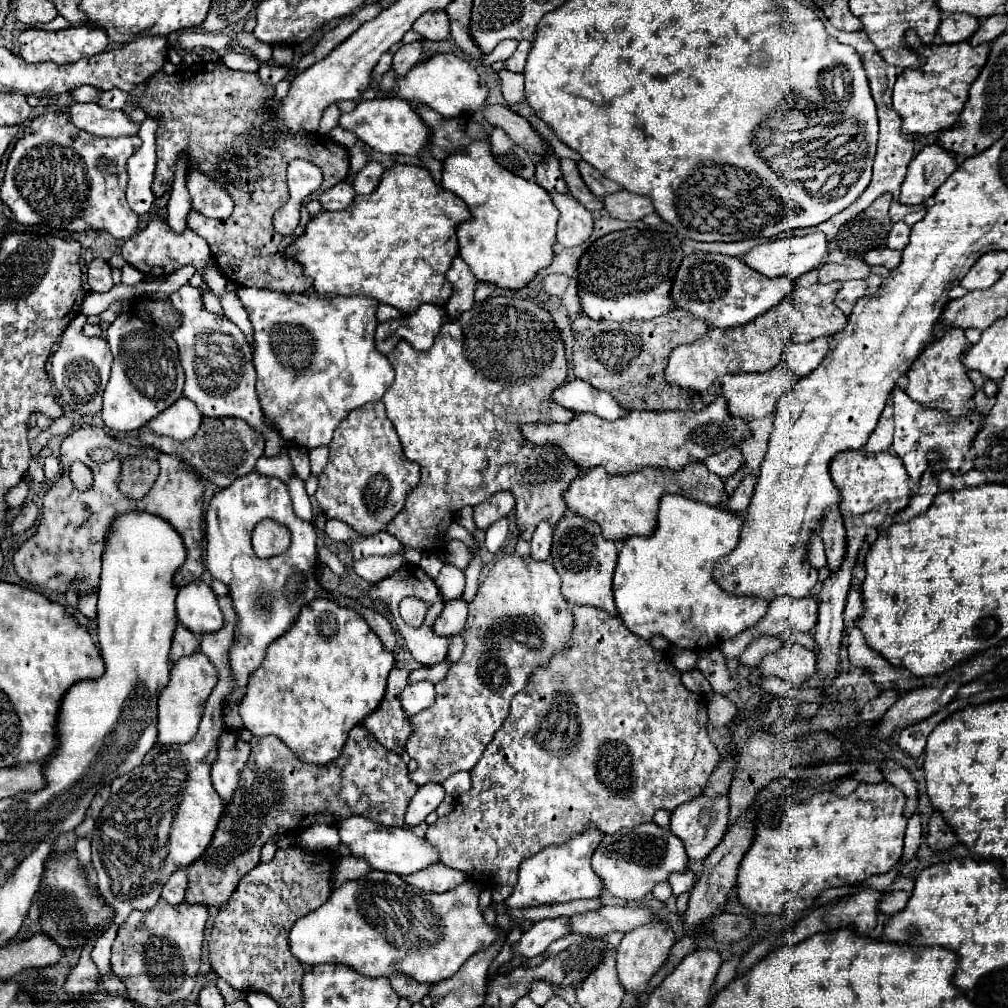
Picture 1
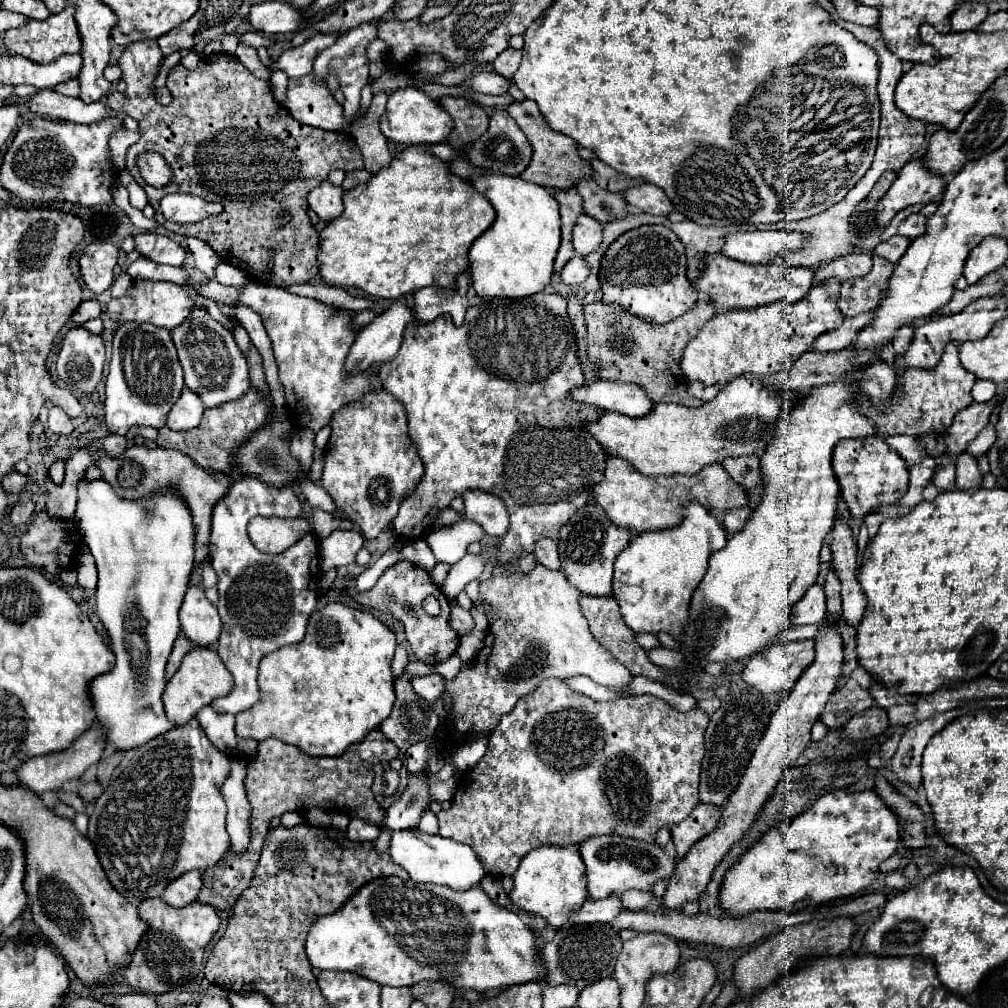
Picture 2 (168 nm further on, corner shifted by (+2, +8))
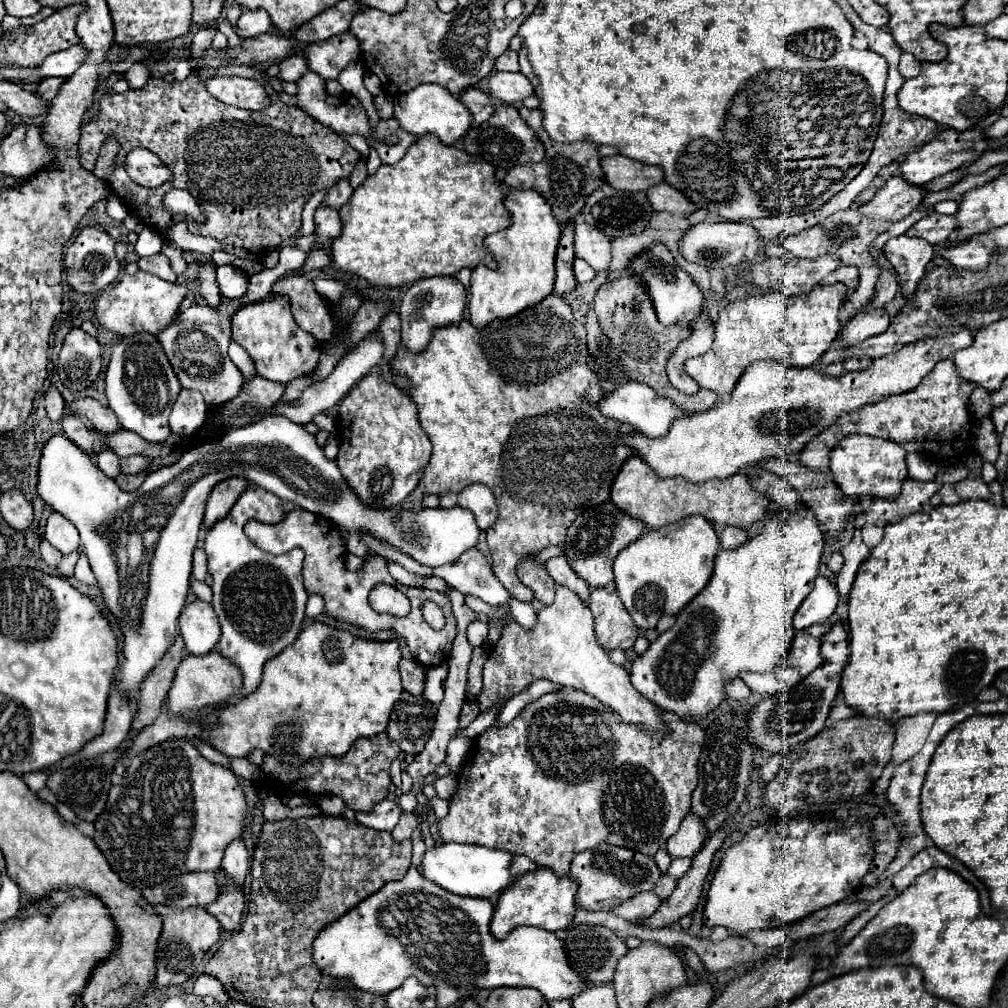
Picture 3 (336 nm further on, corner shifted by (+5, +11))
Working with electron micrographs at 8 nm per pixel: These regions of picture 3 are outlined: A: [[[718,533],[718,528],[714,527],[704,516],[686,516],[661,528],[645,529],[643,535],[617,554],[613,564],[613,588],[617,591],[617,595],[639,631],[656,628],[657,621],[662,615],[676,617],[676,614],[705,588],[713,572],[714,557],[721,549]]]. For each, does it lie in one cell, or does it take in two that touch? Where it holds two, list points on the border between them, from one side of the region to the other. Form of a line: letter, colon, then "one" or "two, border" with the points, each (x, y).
A: one

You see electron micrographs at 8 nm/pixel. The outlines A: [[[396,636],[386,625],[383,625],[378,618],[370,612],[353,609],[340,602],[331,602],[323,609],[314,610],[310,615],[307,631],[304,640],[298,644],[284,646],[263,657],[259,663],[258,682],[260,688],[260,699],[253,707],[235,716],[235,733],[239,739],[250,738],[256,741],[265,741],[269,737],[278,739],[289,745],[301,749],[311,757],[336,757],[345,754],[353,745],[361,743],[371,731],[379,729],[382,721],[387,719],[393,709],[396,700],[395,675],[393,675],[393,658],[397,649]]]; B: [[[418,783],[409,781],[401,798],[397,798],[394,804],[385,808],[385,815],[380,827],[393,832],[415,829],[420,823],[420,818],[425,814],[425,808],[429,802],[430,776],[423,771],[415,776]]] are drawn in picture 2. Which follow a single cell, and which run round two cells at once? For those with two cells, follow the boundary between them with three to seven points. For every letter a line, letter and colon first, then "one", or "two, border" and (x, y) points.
A: one
B: one

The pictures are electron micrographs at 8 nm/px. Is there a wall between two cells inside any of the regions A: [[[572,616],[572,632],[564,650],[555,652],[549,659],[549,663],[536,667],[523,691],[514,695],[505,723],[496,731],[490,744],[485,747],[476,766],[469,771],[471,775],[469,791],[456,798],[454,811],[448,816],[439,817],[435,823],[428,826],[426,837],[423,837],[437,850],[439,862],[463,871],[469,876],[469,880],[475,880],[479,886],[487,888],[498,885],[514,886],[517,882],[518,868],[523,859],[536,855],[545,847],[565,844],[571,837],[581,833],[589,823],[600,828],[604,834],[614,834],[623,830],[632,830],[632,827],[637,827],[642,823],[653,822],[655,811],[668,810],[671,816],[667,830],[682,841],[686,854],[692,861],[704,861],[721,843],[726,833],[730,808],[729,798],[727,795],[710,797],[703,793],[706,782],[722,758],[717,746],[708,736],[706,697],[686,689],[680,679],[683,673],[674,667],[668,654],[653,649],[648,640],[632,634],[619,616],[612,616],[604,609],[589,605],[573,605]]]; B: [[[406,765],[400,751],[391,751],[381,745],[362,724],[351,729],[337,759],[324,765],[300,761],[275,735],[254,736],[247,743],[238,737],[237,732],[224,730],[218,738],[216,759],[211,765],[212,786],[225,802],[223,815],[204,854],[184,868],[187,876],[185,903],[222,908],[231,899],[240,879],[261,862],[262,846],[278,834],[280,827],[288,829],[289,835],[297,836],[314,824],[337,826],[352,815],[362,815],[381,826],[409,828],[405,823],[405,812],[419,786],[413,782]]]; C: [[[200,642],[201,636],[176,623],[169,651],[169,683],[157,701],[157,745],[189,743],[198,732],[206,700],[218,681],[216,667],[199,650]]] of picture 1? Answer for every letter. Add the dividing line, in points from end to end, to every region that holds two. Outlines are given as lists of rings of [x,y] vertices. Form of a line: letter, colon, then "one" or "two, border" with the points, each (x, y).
A: two, border (702, 793), (689, 801), (681, 802), (672, 812)
B: two, border (249, 742), (248, 758), (238, 775), (237, 786), (225, 803)
C: two, border (198, 650), (196, 649), (189, 654), (185, 654), (171, 664)

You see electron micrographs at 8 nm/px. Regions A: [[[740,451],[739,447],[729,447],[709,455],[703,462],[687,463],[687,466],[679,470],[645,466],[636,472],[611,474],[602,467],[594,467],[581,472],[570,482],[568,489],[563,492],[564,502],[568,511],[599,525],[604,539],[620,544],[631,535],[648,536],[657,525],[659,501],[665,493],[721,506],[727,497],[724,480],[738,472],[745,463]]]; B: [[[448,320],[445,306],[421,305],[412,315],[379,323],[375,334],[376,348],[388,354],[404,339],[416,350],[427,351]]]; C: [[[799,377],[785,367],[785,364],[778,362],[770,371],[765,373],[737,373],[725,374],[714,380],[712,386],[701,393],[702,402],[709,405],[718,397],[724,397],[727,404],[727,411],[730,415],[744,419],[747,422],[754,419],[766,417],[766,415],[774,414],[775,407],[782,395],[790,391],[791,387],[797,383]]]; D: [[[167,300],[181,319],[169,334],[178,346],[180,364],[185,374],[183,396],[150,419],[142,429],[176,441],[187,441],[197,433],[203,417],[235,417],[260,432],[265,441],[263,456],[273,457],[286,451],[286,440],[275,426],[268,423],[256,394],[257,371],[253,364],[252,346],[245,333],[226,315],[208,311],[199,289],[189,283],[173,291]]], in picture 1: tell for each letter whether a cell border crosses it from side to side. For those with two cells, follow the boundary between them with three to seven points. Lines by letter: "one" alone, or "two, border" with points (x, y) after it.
A: two, border (702, 463), (713, 472), (723, 480)
B: one
C: one
D: two, border (183, 396), (189, 398), (203, 416)

